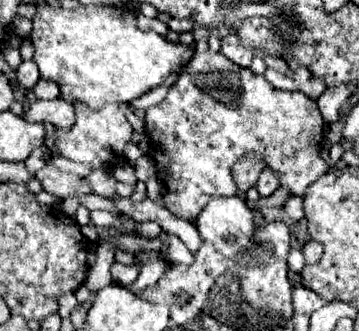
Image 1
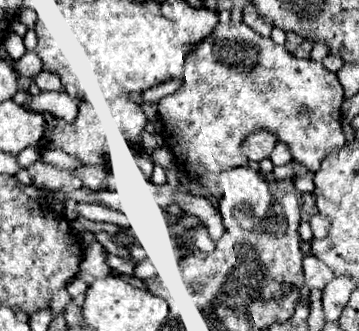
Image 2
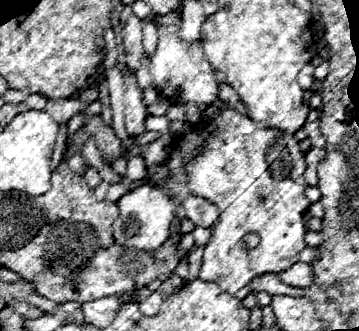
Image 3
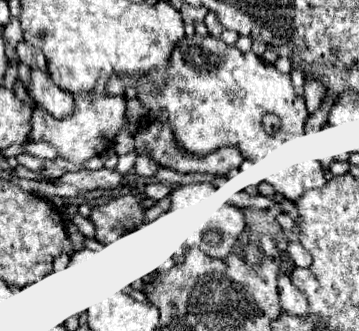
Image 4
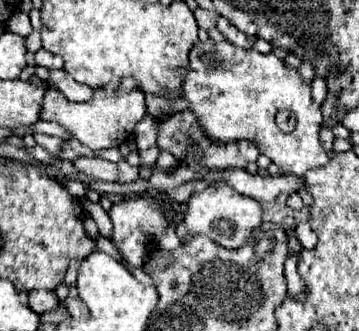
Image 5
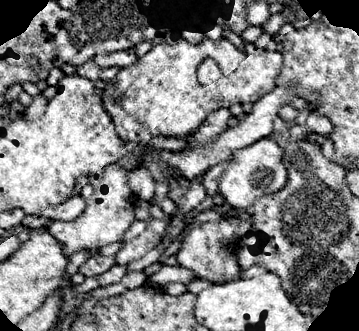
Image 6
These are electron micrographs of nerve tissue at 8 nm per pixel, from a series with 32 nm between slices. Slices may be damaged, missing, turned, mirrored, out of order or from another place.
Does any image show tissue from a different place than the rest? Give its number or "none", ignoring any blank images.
none

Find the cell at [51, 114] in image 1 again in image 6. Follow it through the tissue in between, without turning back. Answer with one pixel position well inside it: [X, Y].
[74, 207]

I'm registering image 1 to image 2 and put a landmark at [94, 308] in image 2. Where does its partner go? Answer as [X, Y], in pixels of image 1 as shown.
[98, 315]

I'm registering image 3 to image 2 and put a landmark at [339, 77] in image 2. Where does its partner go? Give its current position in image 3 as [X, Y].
[297, 263]

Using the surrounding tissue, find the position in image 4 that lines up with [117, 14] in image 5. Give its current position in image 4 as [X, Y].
[98, 10]

